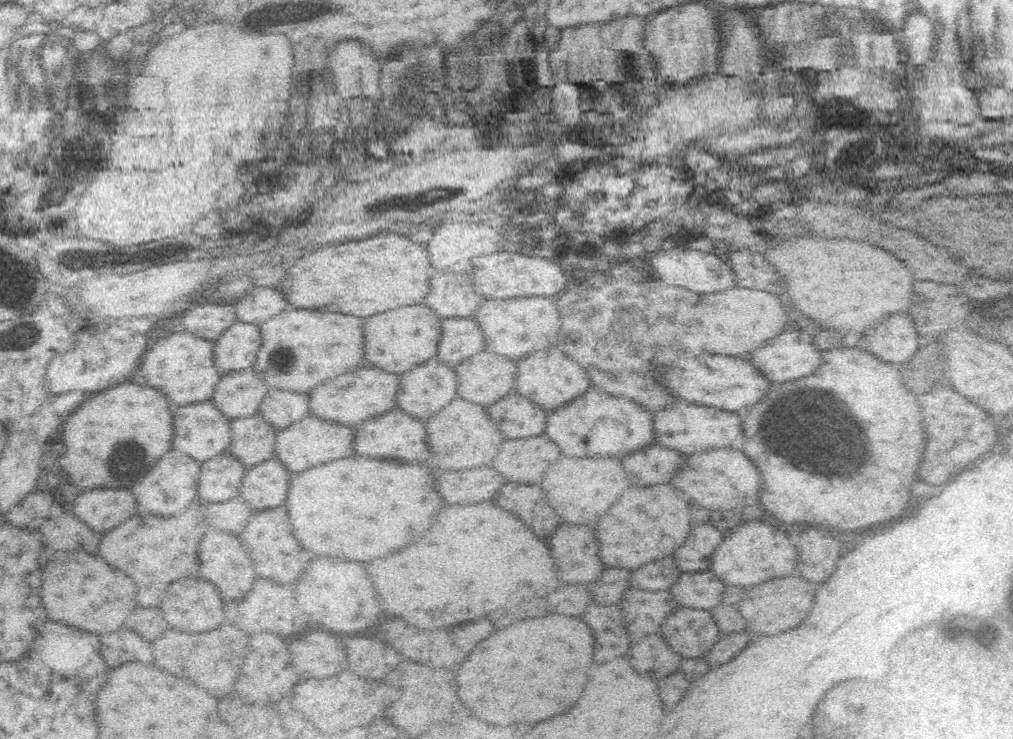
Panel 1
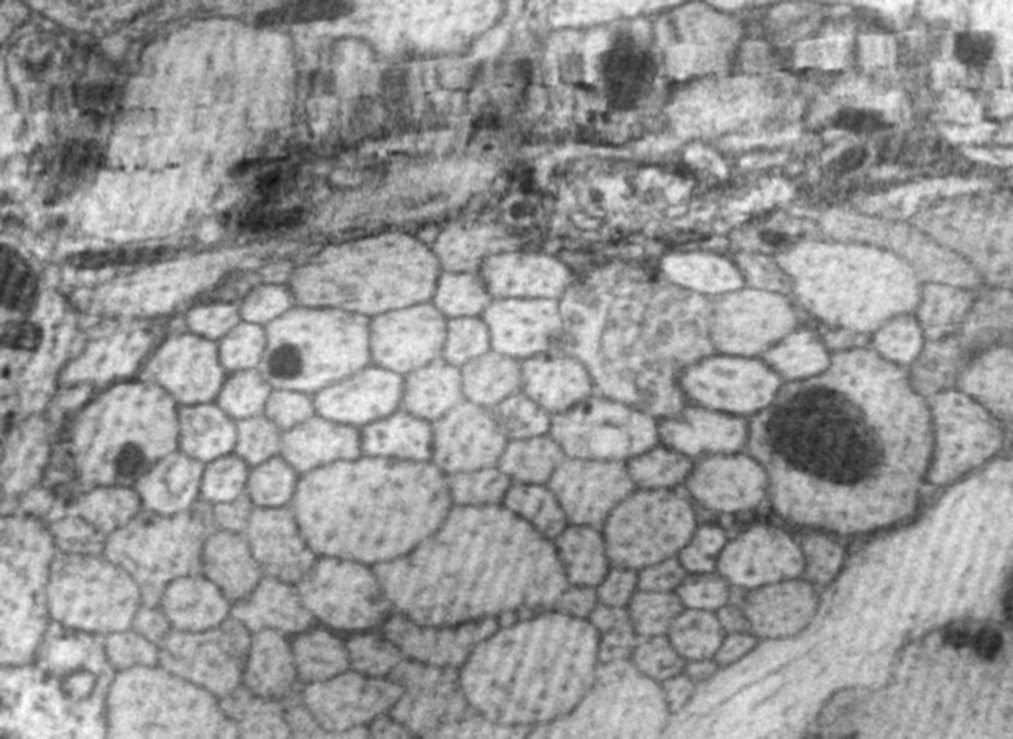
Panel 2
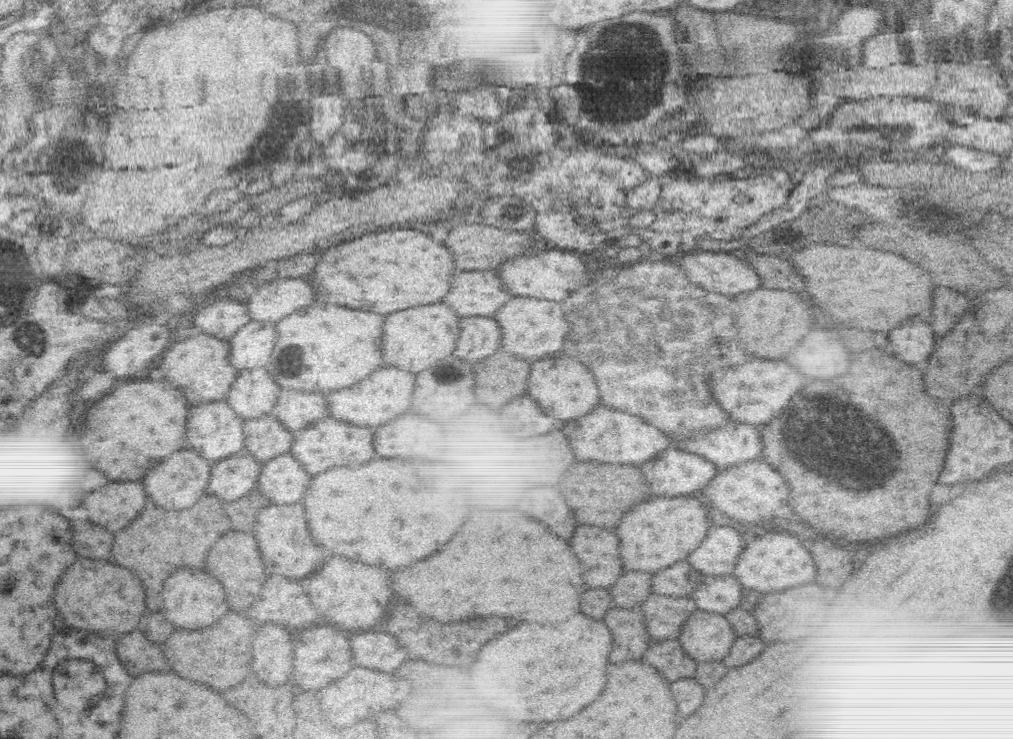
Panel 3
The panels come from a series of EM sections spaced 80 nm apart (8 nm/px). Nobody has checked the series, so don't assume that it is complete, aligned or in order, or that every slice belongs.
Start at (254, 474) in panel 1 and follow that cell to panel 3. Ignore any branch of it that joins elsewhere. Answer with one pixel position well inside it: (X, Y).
(282, 480)

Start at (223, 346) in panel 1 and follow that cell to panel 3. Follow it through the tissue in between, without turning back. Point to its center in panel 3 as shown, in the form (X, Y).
(251, 348)

